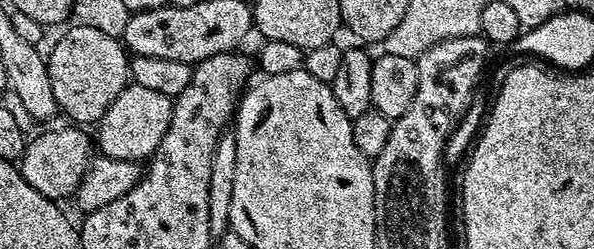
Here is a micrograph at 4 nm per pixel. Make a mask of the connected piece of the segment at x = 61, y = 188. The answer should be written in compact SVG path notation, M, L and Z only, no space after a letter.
M66 125L60 131L47 131L36 134L30 140L23 154L23 158L19 160L17 166L19 172L25 177L25 181L29 181L29 185L33 185L33 189L37 189L37 193L41 193L41 197L46 199L54 199L56 201L64 201L78 192L87 171L93 164L93 156L91 157L91 147L93 151L93 139L86 135L84 128L79 125Z

